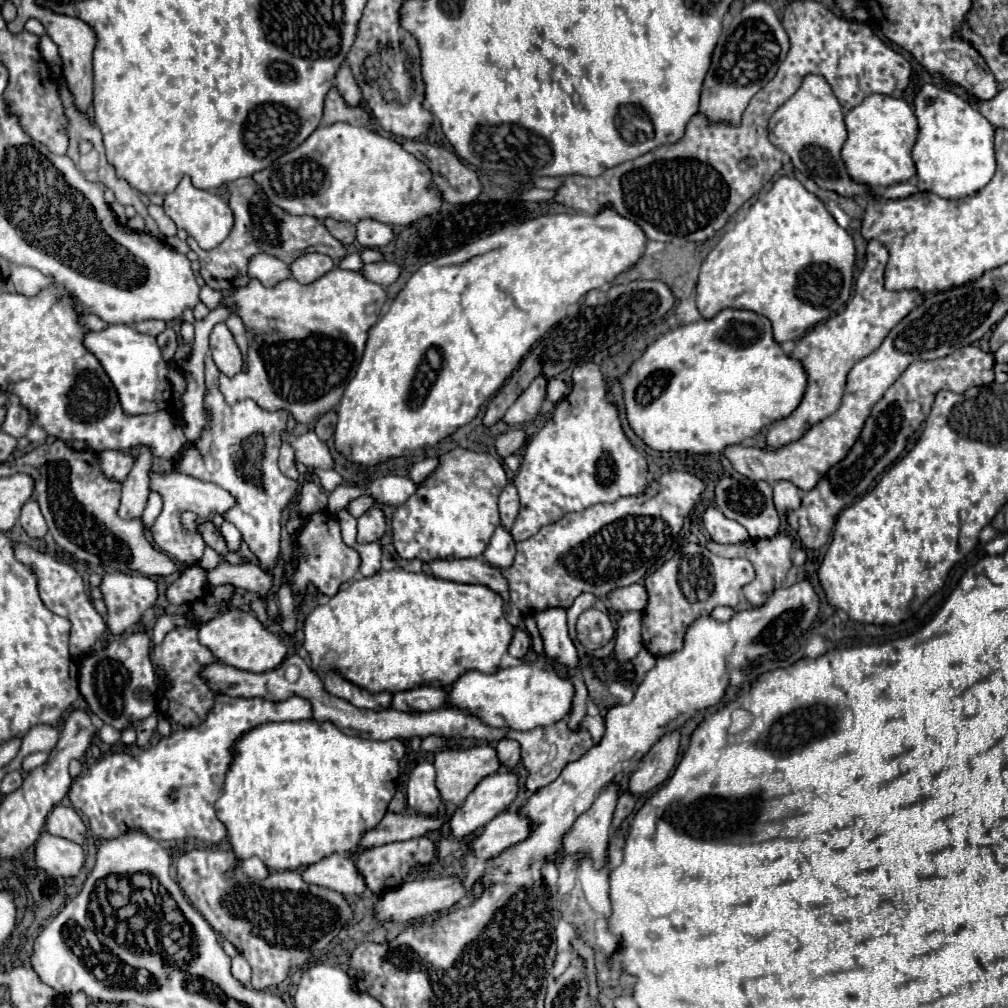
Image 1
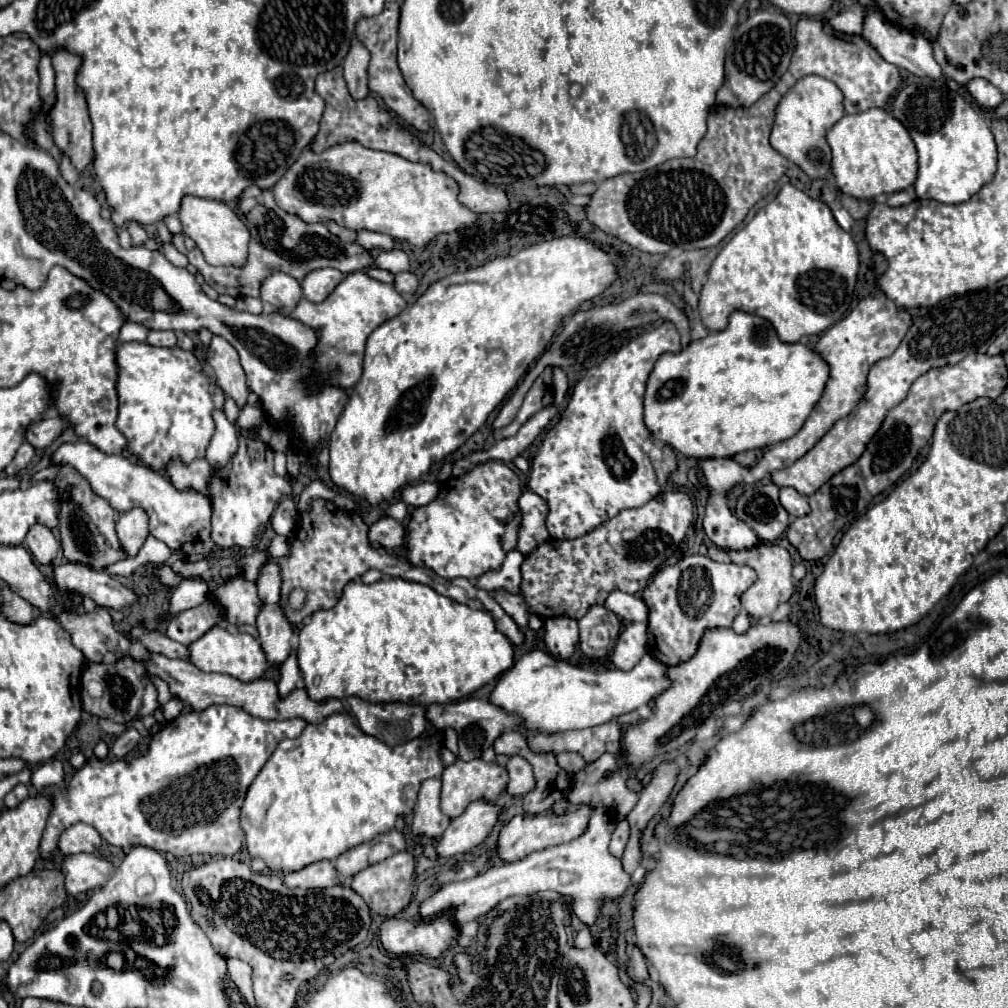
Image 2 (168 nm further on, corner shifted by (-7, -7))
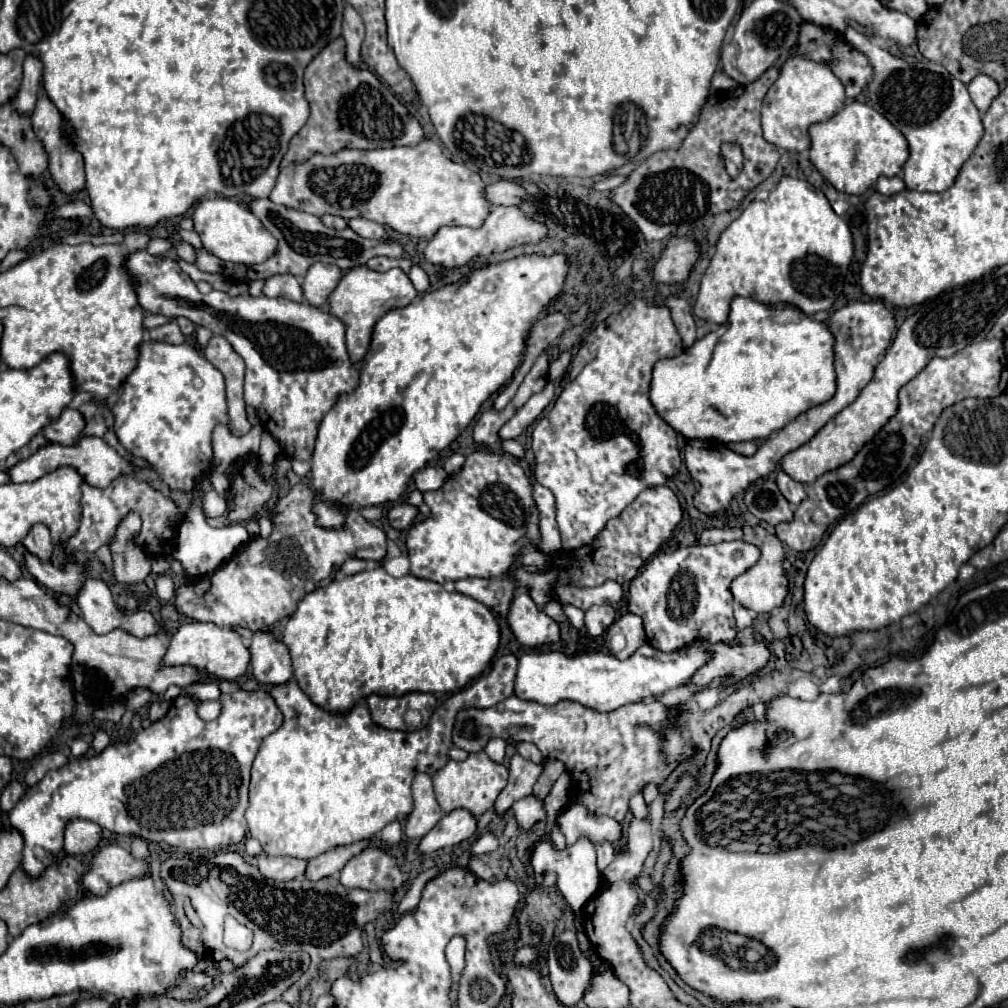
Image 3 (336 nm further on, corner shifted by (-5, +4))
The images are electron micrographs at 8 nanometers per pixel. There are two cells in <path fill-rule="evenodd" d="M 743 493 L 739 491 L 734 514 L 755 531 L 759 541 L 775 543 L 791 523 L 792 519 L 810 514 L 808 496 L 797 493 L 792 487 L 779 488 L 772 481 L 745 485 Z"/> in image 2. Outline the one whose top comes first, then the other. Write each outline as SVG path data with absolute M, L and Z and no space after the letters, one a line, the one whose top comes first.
M767 481L744 489L738 493L734 514L755 531L759 541L775 543L792 520L780 503L780 488Z
M792 487L780 488L780 503L791 519L804 517L810 514L808 496L797 493Z

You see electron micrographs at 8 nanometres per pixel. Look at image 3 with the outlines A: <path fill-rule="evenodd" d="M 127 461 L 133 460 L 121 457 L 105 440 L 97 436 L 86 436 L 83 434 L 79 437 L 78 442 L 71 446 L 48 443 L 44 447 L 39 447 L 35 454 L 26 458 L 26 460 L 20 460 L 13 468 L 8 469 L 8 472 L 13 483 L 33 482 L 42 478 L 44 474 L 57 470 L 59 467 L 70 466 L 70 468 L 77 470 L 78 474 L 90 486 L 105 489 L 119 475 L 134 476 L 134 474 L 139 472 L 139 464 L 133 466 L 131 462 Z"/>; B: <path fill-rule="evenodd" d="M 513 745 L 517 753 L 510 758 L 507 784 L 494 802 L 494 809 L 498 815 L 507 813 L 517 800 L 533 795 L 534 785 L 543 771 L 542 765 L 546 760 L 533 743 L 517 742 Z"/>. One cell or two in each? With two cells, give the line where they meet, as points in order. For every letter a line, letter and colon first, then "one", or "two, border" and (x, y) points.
A: one
B: two, border (517, 753), (529, 759), (541, 765)

